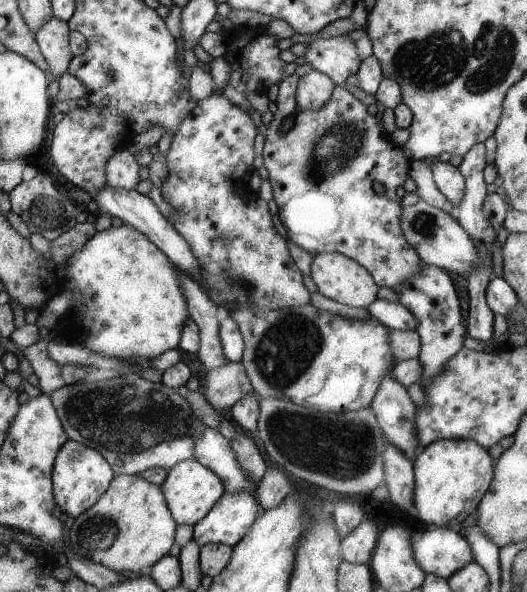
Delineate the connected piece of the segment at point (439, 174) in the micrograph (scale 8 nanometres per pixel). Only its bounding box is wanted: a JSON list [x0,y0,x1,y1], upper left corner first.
[429,162,465,206]

